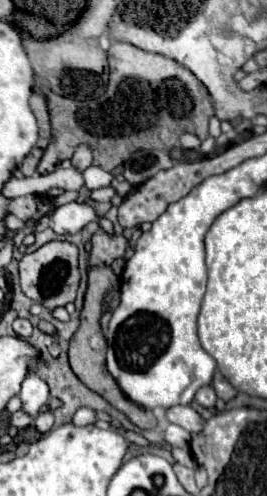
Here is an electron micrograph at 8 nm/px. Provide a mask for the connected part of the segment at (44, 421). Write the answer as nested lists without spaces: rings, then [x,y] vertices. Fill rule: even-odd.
[[[47,410],[47,412],[43,412],[43,414],[37,416],[37,420],[35,420],[35,428],[37,428],[41,434],[49,432],[51,426],[53,426],[53,412],[51,412],[51,410]]]

